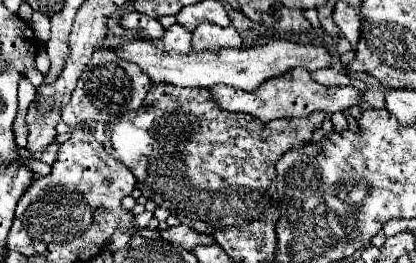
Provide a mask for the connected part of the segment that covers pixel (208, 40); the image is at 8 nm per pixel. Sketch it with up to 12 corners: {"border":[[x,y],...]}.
{"border":[[202,22],[192,32],[194,50],[240,48],[234,26]]}

